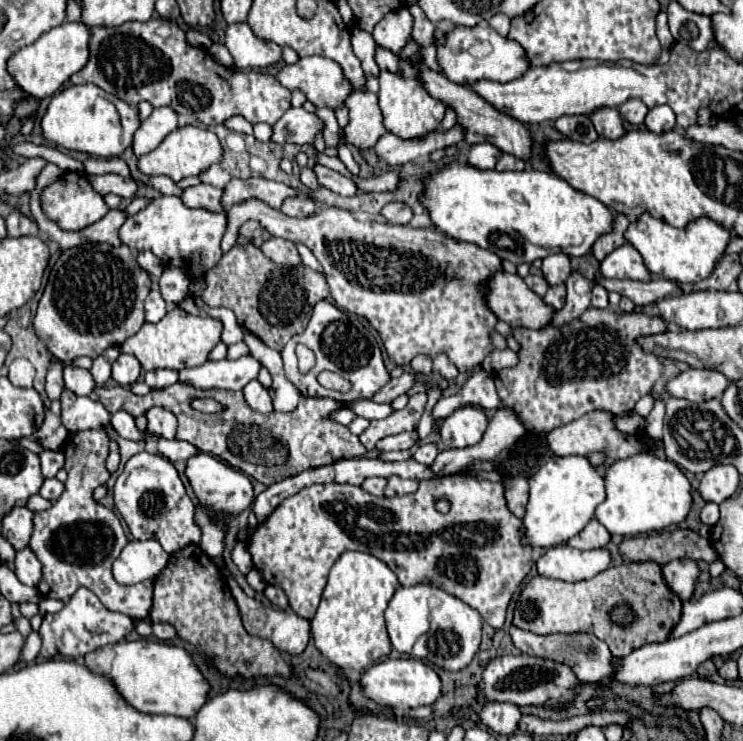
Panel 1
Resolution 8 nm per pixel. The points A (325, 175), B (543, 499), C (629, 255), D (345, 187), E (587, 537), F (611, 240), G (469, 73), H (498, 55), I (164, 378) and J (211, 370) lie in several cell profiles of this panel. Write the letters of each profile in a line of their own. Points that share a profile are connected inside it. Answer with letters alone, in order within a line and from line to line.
A D
B
C
E
F
G H
I
J

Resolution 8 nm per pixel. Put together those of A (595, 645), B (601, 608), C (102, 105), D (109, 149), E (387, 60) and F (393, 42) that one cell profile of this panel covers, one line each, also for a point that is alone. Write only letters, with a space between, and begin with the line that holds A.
A
B
C D
E
F

